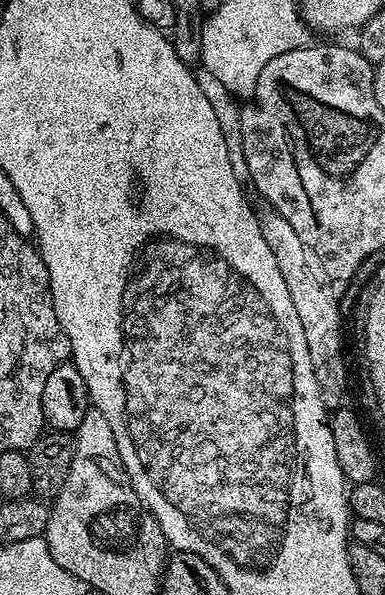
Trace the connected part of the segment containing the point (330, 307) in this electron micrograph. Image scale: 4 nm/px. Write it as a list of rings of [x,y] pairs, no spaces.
[[[261,209],[258,217],[262,236],[266,239],[266,244],[270,244],[274,260],[278,260],[282,280],[286,280],[290,300],[294,300],[298,320],[302,320],[306,348],[310,348],[310,368],[314,368],[314,380],[318,380],[318,392],[322,396],[322,404],[325,410],[335,412],[345,405],[344,397],[348,394],[348,366],[344,363],[346,335],[337,330],[342,321],[340,298],[336,295],[337,283],[332,281],[326,268],[322,268],[322,260],[318,260],[318,256],[307,244],[302,244],[298,232],[290,228],[287,220],[282,220],[277,210]]]

